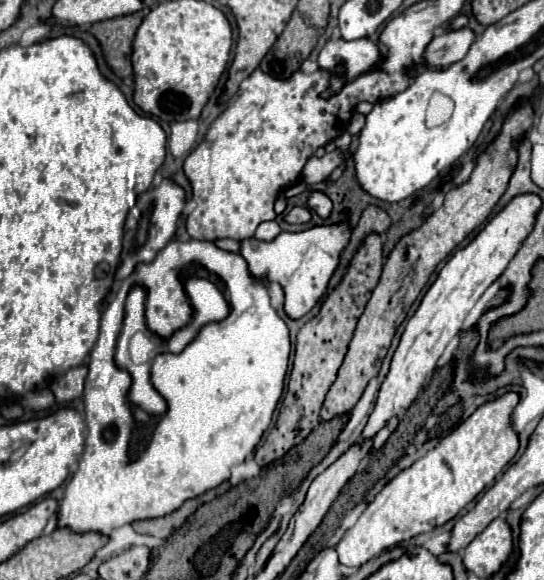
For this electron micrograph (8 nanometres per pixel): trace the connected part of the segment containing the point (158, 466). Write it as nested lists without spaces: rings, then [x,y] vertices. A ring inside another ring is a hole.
[[[172,240],[166,248],[162,248],[162,252],[158,252],[154,262],[138,264],[138,268],[124,282],[118,284],[114,298],[108,302],[100,322],[100,338],[90,352],[90,372],[84,386],[84,418],[88,426],[88,446],[84,448],[76,474],[66,484],[64,498],[60,500],[60,508],[56,512],[58,526],[70,528],[72,532],[98,532],[102,536],[108,536],[114,528],[120,528],[124,524],[168,516],[170,512],[178,510],[186,500],[200,496],[228,480],[230,468],[234,464],[244,462],[244,458],[254,452],[262,434],[272,422],[272,414],[284,390],[288,356],[288,326],[270,306],[266,284],[250,276],[248,266],[240,254],[224,252],[212,242]],[[192,262],[198,262],[200,266],[208,268],[208,272],[224,280],[227,292],[225,296],[230,302],[230,314],[220,322],[204,326],[180,354],[160,354],[154,360],[152,382],[164,396],[168,410],[166,414],[162,414],[160,424],[156,424],[156,430],[152,432],[150,440],[146,444],[140,442],[138,446],[132,444],[134,416],[130,412],[130,402],[126,396],[126,392],[130,392],[130,374],[114,364],[114,346],[124,320],[124,300],[128,296],[128,290],[134,288],[134,284],[142,284],[146,288],[148,330],[156,336],[172,336],[194,316],[192,304],[182,288],[182,276],[186,272],[186,266],[190,266]]]

